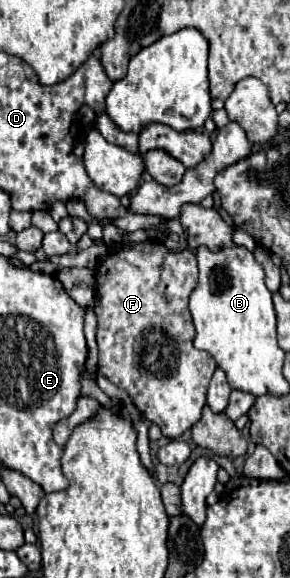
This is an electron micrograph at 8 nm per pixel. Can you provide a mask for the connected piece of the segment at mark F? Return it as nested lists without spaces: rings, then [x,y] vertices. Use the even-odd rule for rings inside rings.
[[[146,241],[132,249],[112,251],[96,267],[98,301],[94,313],[98,317],[96,343],[100,371],[118,389],[126,391],[144,419],[156,423],[168,439],[178,439],[184,431],[190,431],[190,427],[200,421],[202,407],[206,405],[208,383],[216,369],[216,361],[210,357],[210,353],[198,351],[192,345],[196,331],[188,311],[188,301],[196,283],[196,255],[188,249],[182,253],[172,253],[156,241]]]

